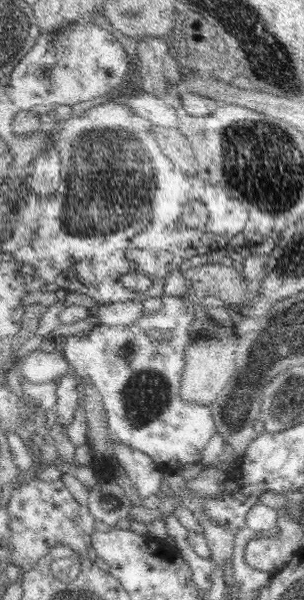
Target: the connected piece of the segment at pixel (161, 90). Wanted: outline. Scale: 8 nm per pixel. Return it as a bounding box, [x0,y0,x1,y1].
[138,37,169,99]

